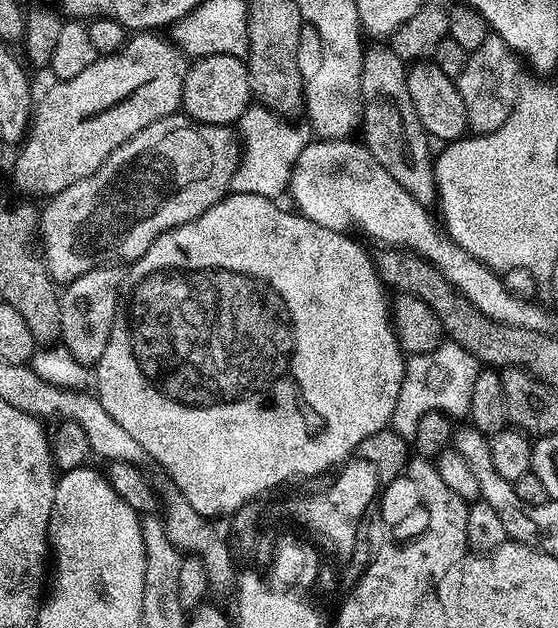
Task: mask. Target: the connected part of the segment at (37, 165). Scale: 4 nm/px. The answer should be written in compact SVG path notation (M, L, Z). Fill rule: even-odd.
M160 33L133 34L131 38L129 38L128 42L124 44L124 48L122 48L122 50L120 50L118 53L114 53L113 55L99 56L94 61L94 65L90 65L90 69L86 69L83 73L78 73L78 77L70 77L69 79L61 79L59 81L53 82L53 87L50 88L49 91L41 97L41 99L39 96L38 102L35 104L34 107L34 124L31 126L30 134L27 136L27 139L23 142L22 148L24 147L24 152L21 153L20 157L16 161L16 179L18 182L20 182L21 189L24 190L26 194L28 194L25 196L36 197L32 195L44 195L43 197L51 197L57 195L58 193L62 193L62 189L70 189L70 185L74 185L78 181L82 181L86 177L90 177L92 174L94 174L99 169L99 167L106 161L106 157L110 157L110 153L114 153L114 149L118 149L123 143L125 143L126 141L130 141L130 137L134 137L142 129L146 129L146 125L150 125L151 123L153 123L154 121L158 121L159 119L164 119L167 115L175 115L181 110L182 100L184 98L184 78L188 76L190 63L189 60L185 58L185 56L182 54L180 48L172 42L171 38L164 36L163 39L162 36L163 34Z

